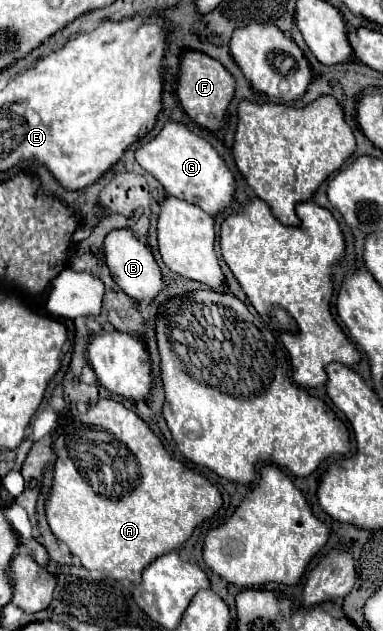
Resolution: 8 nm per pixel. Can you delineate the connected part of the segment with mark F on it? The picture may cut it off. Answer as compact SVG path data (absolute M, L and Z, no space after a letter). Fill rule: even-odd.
M185 52L181 60L177 96L183 110L189 114L193 122L203 128L217 128L225 122L225 114L231 98L235 96L235 78L225 70L221 62L203 54L203 52Z

